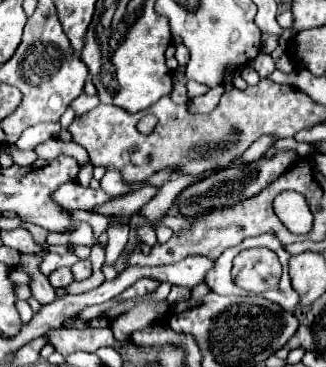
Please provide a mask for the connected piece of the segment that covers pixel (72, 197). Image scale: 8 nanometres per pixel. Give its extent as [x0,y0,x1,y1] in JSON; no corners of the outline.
[53,182,113,212]

